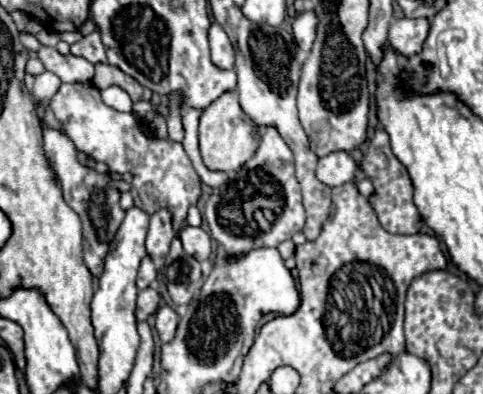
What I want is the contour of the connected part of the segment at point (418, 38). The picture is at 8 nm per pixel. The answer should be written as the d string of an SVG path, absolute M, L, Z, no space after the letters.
M402 18L390 26L388 42L396 48L398 54L410 58L422 50L428 30L430 30L430 24L426 18L416 18L416 20Z

